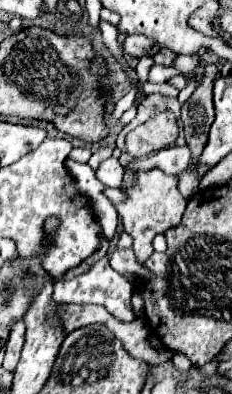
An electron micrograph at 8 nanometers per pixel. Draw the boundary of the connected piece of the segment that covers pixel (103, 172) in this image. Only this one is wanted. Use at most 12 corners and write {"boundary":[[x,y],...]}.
{"boundary":[[107,158],[95,170],[101,184],[119,188],[123,166]]}

